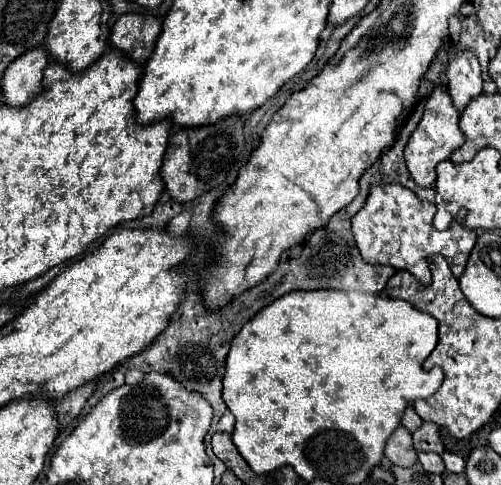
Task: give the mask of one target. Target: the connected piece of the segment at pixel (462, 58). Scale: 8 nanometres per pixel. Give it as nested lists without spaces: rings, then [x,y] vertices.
[[[461,52],[457,58],[449,62],[447,68],[447,92],[453,100],[453,106],[463,112],[467,104],[477,98],[483,92],[483,78],[481,78],[481,66],[473,52]]]

